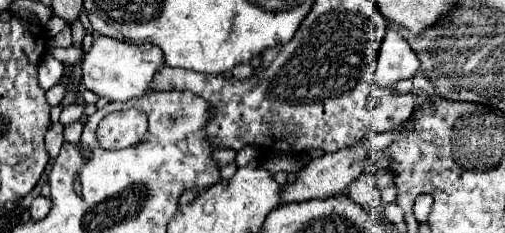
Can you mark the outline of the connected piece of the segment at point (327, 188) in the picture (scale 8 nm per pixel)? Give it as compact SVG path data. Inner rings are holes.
M413 119L405 121L401 125L401 129L393 129L393 131L387 131L387 133L375 133L375 135L369 135L365 137L363 141L355 143L353 147L345 149L345 151L335 151L335 153L325 153L317 159L313 159L307 167L303 167L297 175L297 181L293 185L285 185L283 189L283 203L291 203L291 201L307 201L307 199L321 199L321 197L329 197L333 193L341 193L345 191L351 181L359 179L359 175L365 171L365 163L373 157L373 155L379 155L379 153L385 153L387 147L395 141L395 139L401 139L407 131L411 131L411 125L413 125Z

